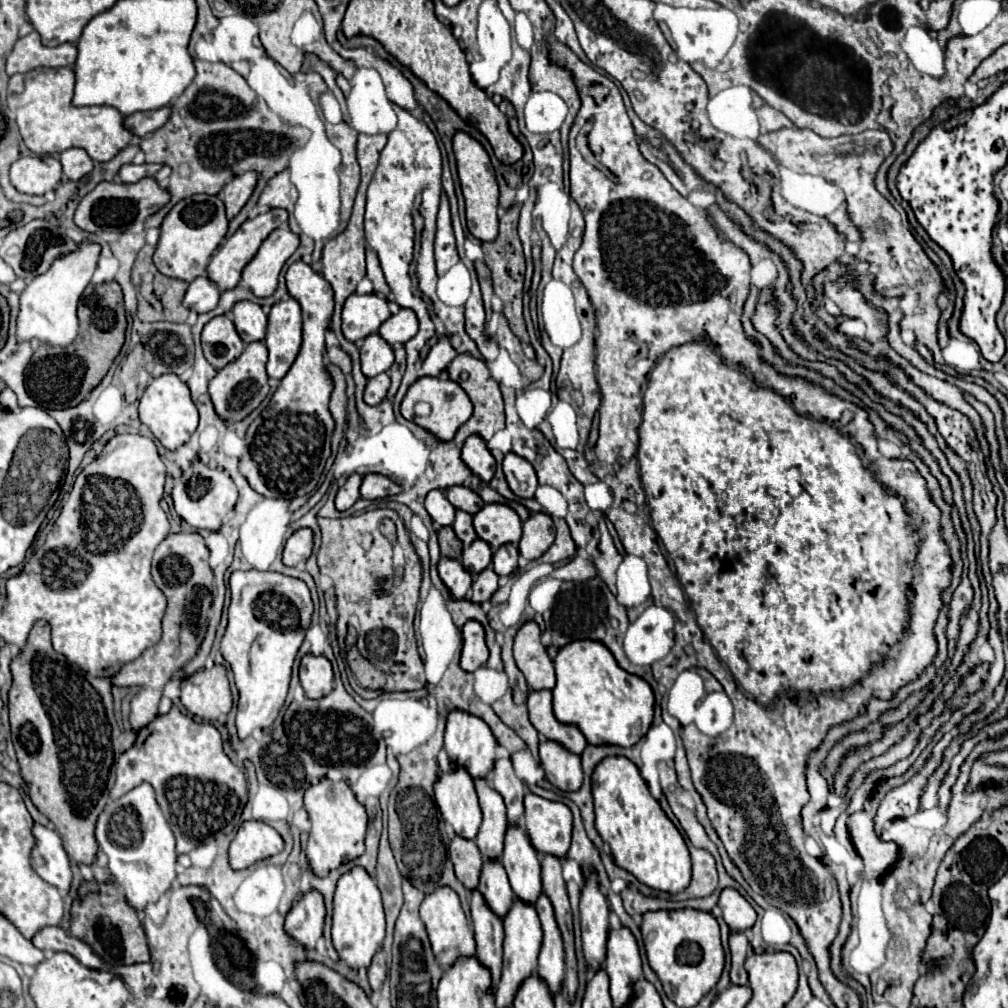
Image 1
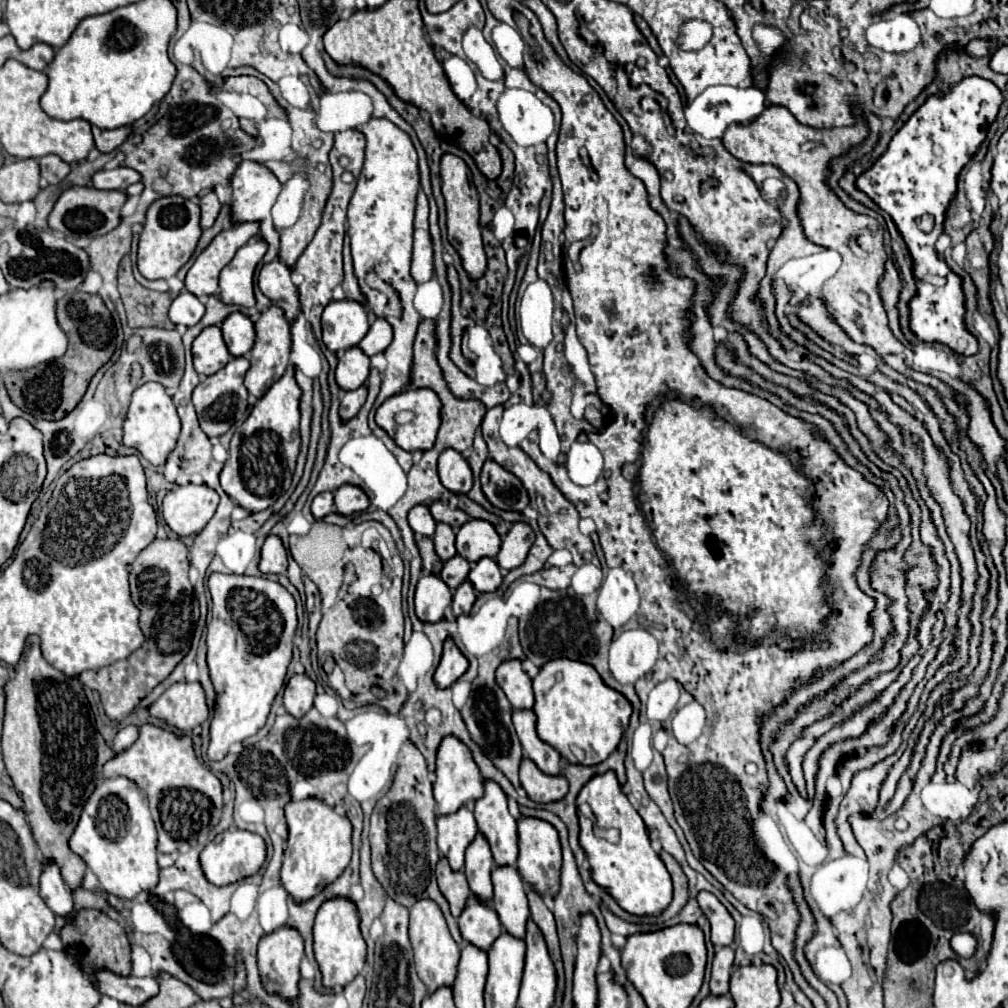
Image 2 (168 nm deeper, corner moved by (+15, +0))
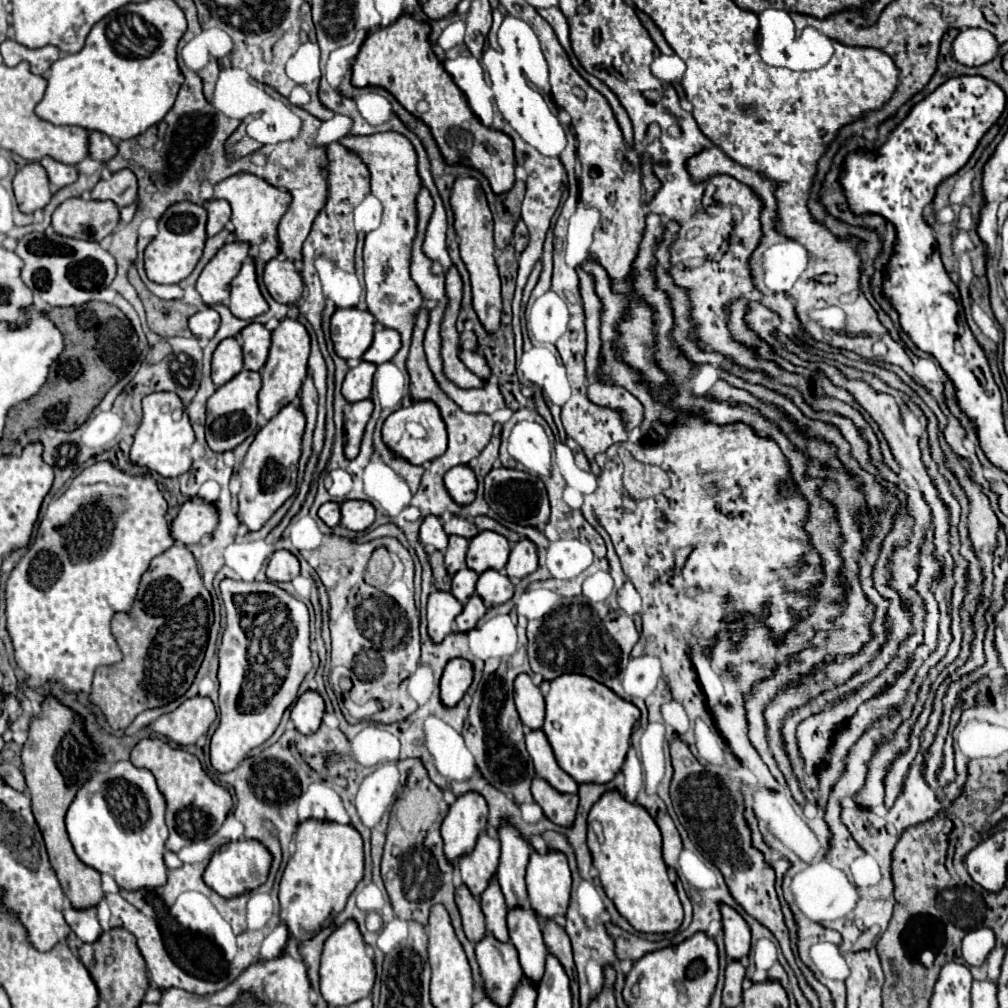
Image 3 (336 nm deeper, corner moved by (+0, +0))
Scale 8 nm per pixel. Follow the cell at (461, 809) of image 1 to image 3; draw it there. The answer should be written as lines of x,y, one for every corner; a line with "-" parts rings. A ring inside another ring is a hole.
486,832
476,842
472,856
464,856
464,860
460,860
458,866
462,882
468,886
474,898
480,898
480,894
488,888
490,880
496,874
498,860
500,860
500,842

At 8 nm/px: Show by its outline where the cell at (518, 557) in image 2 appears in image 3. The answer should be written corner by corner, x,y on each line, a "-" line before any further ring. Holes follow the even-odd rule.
520,540
508,558
506,576
508,578
524,578
538,568
538,554
536,546
530,540

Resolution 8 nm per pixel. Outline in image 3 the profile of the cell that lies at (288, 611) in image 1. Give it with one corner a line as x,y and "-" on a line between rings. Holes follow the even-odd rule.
222,580
220,594
226,610
226,630
222,636
220,656
220,726
210,740
210,764
216,772
234,770
250,750
264,744
280,724
284,710
296,700
298,688
312,668
310,658
310,632
308,632
308,608
274,582
242,582

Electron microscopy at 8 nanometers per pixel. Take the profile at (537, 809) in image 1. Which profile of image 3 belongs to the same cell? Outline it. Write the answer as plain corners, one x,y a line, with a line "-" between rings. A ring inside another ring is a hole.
548,850
544,856
532,852
526,870
526,884
530,906
538,918
550,920
558,914
566,914
572,878
566,856
562,852

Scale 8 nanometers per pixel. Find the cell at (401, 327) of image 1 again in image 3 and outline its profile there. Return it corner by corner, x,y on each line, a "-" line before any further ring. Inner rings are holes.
376,324
374,328
374,340
372,346
364,352
362,360
364,362
372,362
372,364
382,364
394,358
394,354
400,348
400,334
392,332
390,328
384,328
380,324

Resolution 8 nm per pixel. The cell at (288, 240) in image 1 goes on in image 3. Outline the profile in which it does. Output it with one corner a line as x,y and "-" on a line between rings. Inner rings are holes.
250,256
242,264
238,276
232,280
228,308
240,320
252,320
260,314
268,312
268,304
260,294
256,274
254,274
254,264
252,264

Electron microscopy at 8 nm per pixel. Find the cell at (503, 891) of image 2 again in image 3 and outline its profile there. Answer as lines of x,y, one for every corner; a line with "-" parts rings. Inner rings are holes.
516,908
516,912
508,912
508,930
510,942
518,952
524,978
528,978
532,986
538,986
544,976
548,950
544,948
540,922
532,908

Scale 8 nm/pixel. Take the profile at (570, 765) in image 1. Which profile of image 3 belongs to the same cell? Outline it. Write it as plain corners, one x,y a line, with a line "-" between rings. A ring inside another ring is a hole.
536,778
532,780
532,796
548,820
564,828
574,826
578,796
560,796
558,792
552,792
550,784

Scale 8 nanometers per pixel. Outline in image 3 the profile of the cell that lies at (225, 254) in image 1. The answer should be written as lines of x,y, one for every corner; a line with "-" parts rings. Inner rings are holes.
230,242
222,246
218,254
206,264
196,282
196,290
206,306
216,306
228,300
230,282
240,272
240,266
248,258
248,252
248,244

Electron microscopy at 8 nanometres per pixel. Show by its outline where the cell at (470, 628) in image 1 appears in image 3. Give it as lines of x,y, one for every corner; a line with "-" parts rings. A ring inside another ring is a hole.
454,658
446,664
440,678
440,702
444,706
456,706
472,684
472,664
468,660

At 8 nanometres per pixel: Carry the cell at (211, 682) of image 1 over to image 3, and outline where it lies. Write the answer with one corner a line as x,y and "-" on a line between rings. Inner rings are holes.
194,696
178,706
174,712
160,716
150,724
152,732
158,732
180,746
196,744
204,736
210,724
216,720
216,708
210,698

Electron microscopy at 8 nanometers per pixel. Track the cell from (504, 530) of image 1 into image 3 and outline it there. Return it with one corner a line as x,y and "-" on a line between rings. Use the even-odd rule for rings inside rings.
486,530
470,540
466,566
476,574
482,574
486,570
502,570
508,562
508,554
508,540
496,532

